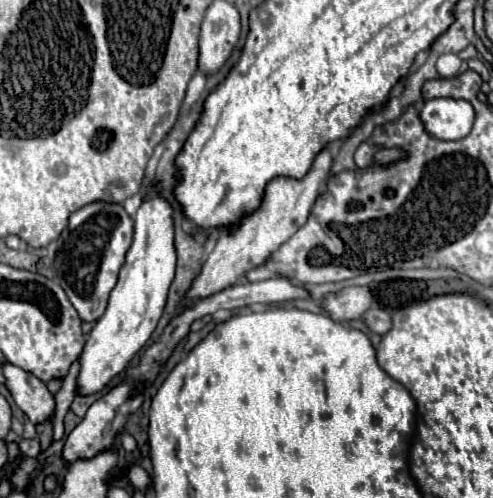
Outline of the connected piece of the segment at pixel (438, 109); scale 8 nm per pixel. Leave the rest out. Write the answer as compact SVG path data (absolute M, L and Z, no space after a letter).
M439 97L423 103L421 121L433 137L455 141L467 137L475 121L475 111L473 105L465 99Z

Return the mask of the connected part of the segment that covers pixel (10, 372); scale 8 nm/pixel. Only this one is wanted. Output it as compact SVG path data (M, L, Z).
M9 361L3 363L5 385L11 391L17 407L31 419L31 423L41 423L55 413L55 399L49 393L47 385L39 381L35 375L11 365Z

